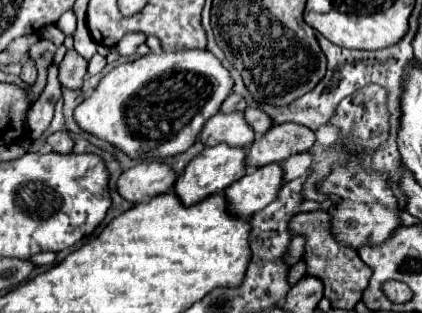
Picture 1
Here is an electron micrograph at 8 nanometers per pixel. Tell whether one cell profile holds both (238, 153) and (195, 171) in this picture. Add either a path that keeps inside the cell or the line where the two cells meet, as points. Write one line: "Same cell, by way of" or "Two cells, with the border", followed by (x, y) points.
Same cell, by way of (222, 156), (200, 166)

